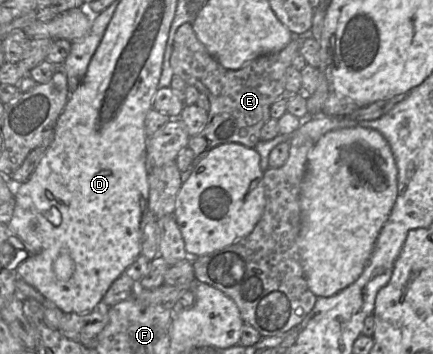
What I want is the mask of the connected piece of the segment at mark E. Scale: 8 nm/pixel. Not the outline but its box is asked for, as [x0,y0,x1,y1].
[170,23,300,166]

